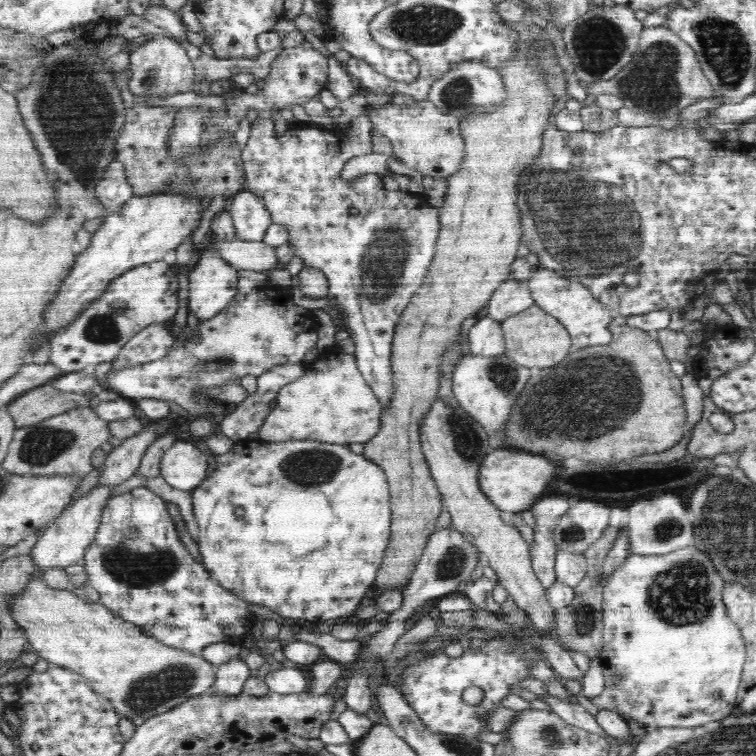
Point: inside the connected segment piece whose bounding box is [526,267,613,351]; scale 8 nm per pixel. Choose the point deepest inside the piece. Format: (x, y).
(587, 320)

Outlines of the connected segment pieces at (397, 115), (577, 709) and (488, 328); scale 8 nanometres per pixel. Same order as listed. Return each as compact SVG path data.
M429 100L416 101L410 106L397 106L392 103L368 106L365 112L370 118L372 129L392 143L393 157L404 162L406 166L418 170L424 176L446 180L460 170L466 154L459 119L443 114Z
M548 693L538 695L537 699L546 702L550 707L550 711L560 716L567 724L603 737L607 736L602 727L598 725L597 718L586 712L579 703L560 700L550 696Z
M486 315L479 318L469 328L468 342L472 354L484 357L498 357L505 350L505 338L500 321L495 321Z

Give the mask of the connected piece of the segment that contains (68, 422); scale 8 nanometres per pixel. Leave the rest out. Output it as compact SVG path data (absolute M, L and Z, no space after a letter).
M89 407L71 408L62 414L15 430L1 467L12 474L58 475L84 478L92 472L90 458L102 444L110 443L108 421Z

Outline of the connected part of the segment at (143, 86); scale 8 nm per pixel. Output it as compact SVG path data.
M156 35L129 54L127 85L130 93L144 98L194 91L194 67L182 45L172 38Z

